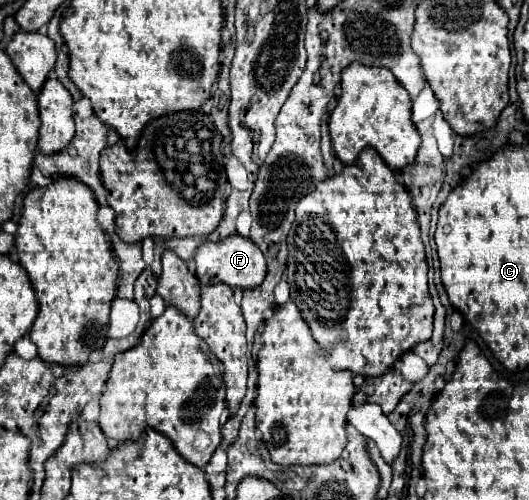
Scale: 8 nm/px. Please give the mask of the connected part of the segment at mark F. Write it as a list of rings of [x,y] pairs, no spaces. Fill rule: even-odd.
[[[231,234],[221,242],[203,242],[195,250],[195,262],[197,262],[197,278],[201,284],[215,284],[215,282],[225,282],[233,288],[255,288],[263,282],[267,268],[265,268],[265,258],[255,242],[251,242],[245,236]]]

